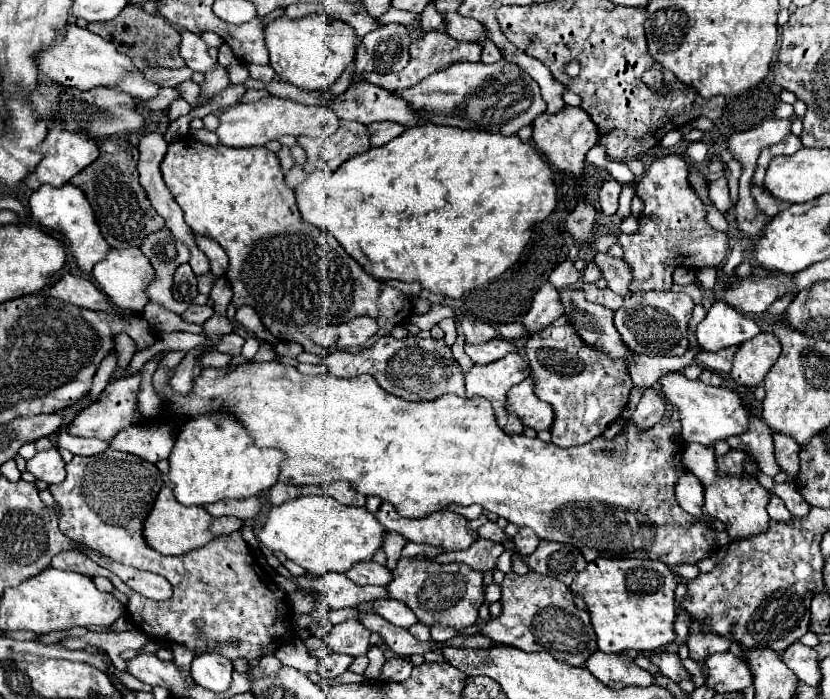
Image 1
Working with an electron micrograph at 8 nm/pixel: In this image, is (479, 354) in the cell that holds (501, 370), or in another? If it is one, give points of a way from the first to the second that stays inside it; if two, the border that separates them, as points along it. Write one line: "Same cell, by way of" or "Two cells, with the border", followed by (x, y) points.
Two cells, with the border (475, 364), (487, 365), (488, 363), (493, 363), (502, 360), (504, 357), (506, 357), (506, 355), (519, 354)

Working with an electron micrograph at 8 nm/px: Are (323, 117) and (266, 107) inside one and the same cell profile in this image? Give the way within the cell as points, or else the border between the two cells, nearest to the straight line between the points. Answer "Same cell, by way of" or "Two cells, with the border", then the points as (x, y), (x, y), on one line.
Same cell, by way of (304, 124)

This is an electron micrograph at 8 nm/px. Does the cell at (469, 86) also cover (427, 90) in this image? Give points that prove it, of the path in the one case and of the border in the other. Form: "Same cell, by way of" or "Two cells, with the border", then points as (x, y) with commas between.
Same cell, by way of (468, 87), (460, 84)

